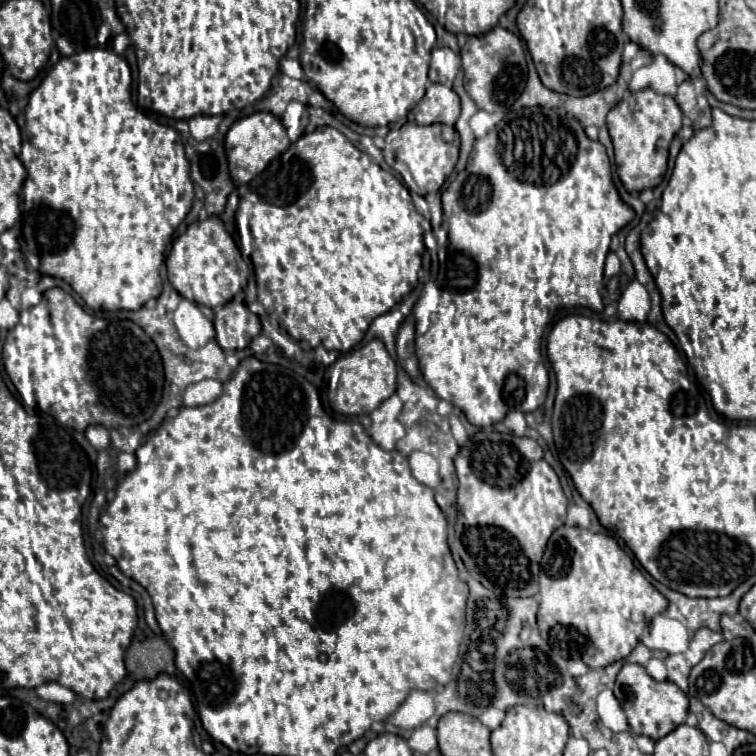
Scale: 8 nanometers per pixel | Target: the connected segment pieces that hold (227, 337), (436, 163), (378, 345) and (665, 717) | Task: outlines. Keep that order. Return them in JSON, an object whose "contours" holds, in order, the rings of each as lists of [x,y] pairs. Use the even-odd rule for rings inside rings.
{"contours":[[[[230,301],[214,313],[216,341],[224,351],[244,349],[260,333],[259,317],[250,311],[244,303]]],[[[406,123],[404,127],[394,129],[386,135],[384,159],[392,169],[396,169],[402,175],[402,179],[410,191],[414,191],[418,195],[424,195],[424,193],[428,195],[428,193],[440,191],[446,177],[452,173],[452,169],[458,161],[458,145],[446,143],[442,139],[442,125],[438,125],[438,123],[428,125],[428,127],[422,127],[416,123]]],[[[372,339],[360,349],[339,357],[328,367],[328,398],[334,413],[343,416],[372,413],[382,401],[396,391],[396,362],[380,339]]],[[[626,663],[618,677],[616,677],[616,685],[614,685],[614,695],[620,701],[626,717],[628,717],[628,725],[632,729],[632,733],[636,735],[646,735],[652,739],[660,739],[664,735],[668,735],[672,729],[676,729],[680,723],[684,723],[686,713],[688,713],[688,697],[684,695],[684,691],[670,683],[670,681],[656,681],[652,679],[646,669],[642,665],[636,663]]]]}

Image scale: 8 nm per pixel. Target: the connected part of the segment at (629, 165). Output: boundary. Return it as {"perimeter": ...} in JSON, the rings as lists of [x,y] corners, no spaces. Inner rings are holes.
{"perimeter":[[[652,89],[630,93],[630,99],[622,99],[610,109],[606,123],[614,143],[616,171],[628,191],[654,189],[662,183],[668,169],[668,149],[676,131],[682,127],[682,117],[684,115],[674,97],[660,95]]]}

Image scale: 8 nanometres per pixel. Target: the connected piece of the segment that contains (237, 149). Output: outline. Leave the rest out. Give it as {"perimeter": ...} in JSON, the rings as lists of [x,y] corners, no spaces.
{"perimeter":[[[262,111],[262,113],[254,113],[236,121],[230,127],[224,145],[226,145],[230,175],[236,185],[244,185],[250,179],[254,179],[258,173],[262,173],[272,159],[282,155],[282,151],[286,151],[286,147],[290,145],[290,139],[286,135],[282,121],[274,113]]]}

